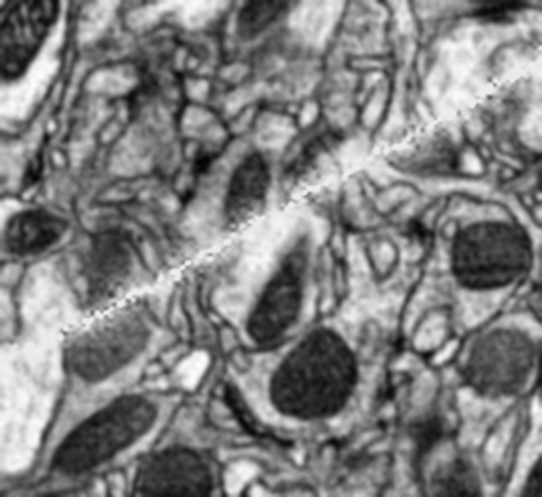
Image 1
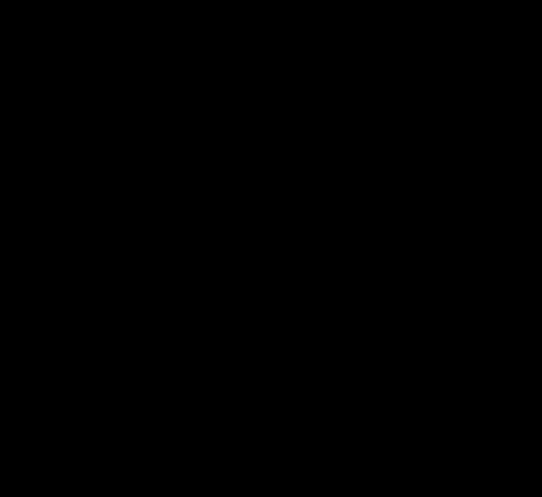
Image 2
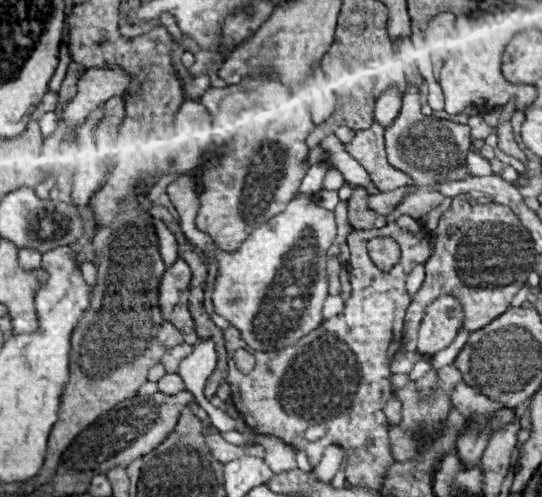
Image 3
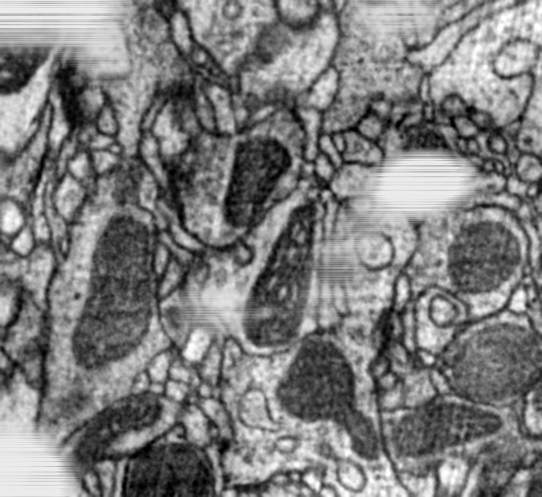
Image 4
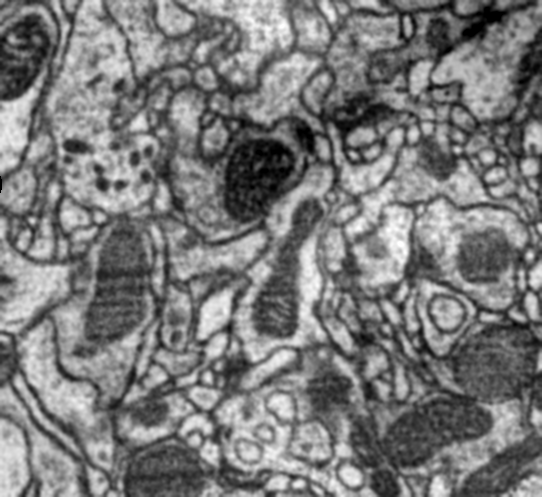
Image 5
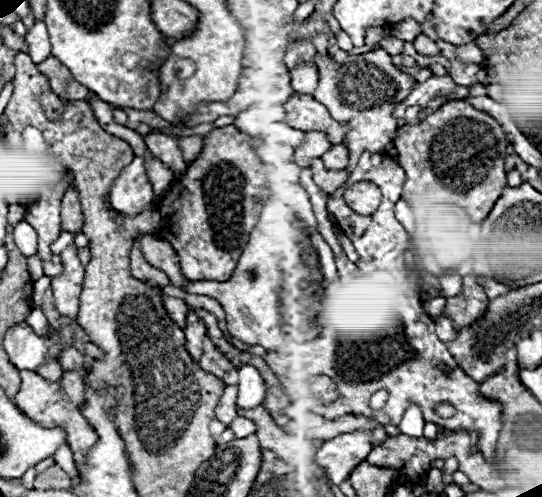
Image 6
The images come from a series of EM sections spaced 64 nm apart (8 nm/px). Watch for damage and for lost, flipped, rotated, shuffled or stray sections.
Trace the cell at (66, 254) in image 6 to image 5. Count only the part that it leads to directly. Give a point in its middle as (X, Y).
(71, 215)

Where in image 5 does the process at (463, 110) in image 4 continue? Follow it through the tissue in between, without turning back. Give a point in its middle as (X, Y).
(450, 95)

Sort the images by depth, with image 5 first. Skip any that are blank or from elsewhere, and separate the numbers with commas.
5, 4, 6, 3, 1

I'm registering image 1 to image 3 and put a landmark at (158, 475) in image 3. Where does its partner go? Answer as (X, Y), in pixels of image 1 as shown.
(154, 474)

